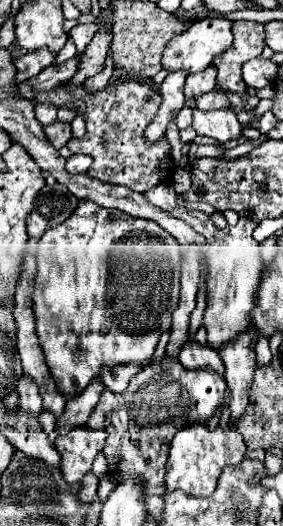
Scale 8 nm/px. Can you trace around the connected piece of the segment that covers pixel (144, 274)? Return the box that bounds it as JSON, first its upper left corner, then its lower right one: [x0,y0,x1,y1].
[33,200,179,398]

